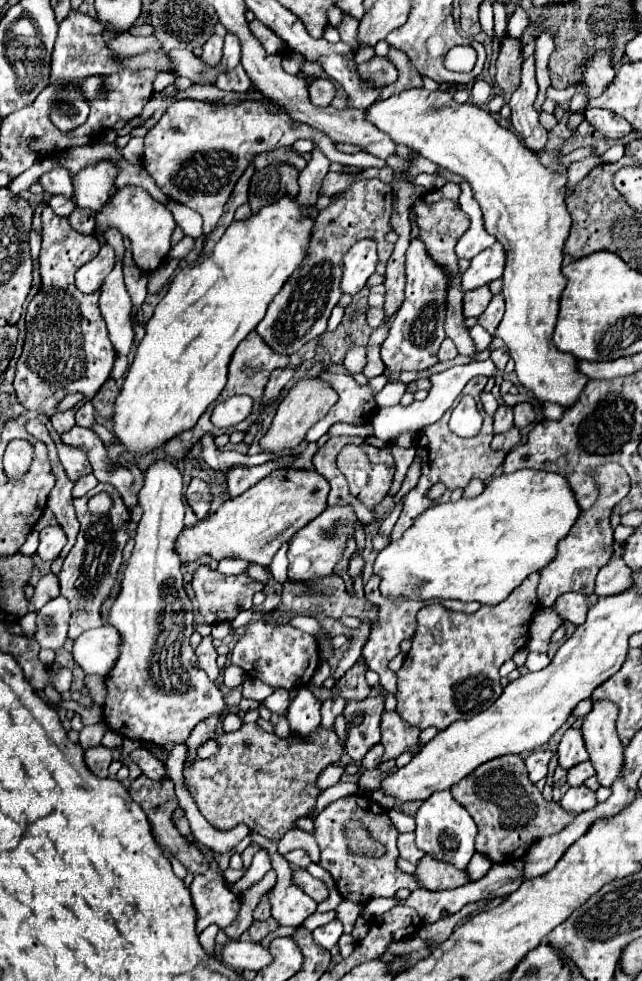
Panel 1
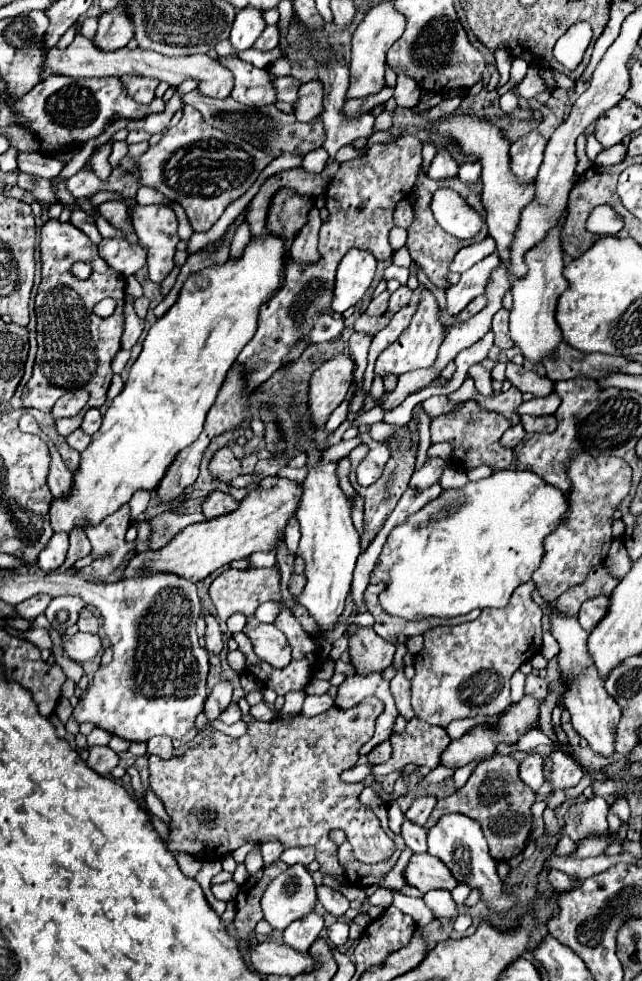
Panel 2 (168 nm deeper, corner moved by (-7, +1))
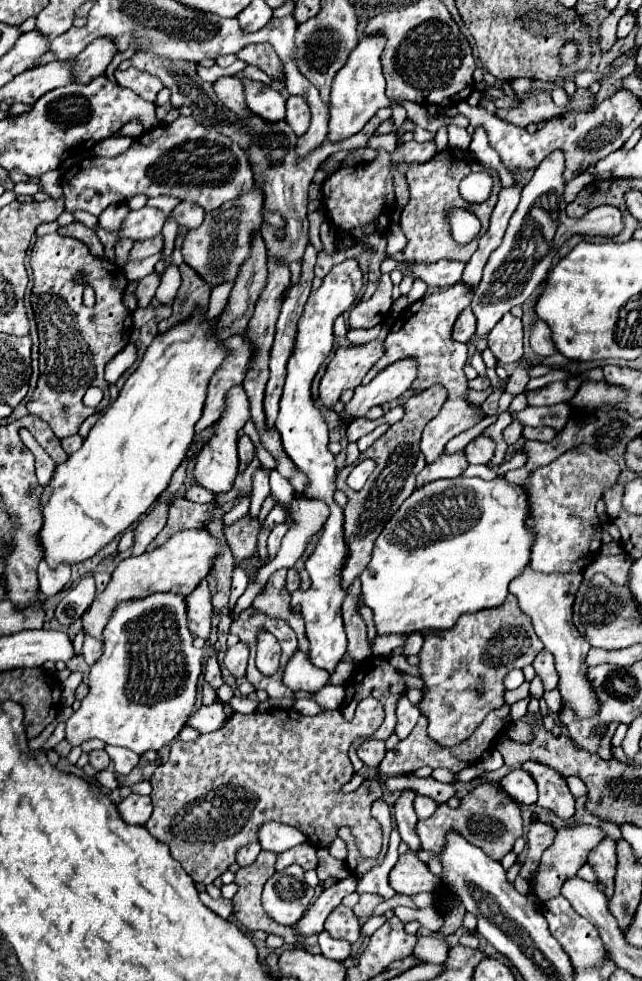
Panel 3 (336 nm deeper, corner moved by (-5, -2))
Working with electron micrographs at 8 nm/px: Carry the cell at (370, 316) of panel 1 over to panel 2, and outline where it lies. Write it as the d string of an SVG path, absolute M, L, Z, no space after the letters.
M383 291L379 297L375 297L371 303L369 303L369 307L367 307L367 311L365 313L369 313L369 315L375 315L375 317L379 317L379 315L383 315L385 311L387 311L387 301L389 301L389 291Z

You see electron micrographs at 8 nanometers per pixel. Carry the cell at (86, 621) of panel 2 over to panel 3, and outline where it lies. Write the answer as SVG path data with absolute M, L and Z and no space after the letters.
M85 636L85 642L83 642L83 658L85 658L85 662L89 666L93 666L101 656L103 656L103 642L97 640L97 638Z

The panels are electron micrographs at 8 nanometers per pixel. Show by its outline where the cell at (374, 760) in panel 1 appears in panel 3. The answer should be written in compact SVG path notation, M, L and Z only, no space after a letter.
M369 738L360 745L357 754L367 766L379 766L381 760L385 758L385 742Z

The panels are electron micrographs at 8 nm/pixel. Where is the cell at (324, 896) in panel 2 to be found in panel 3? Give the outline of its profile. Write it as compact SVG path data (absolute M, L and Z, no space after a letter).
M337 906L331 916L325 922L325 932L329 932L333 938L347 940L347 942L357 942L361 938L361 924L357 916L351 912L347 906Z

